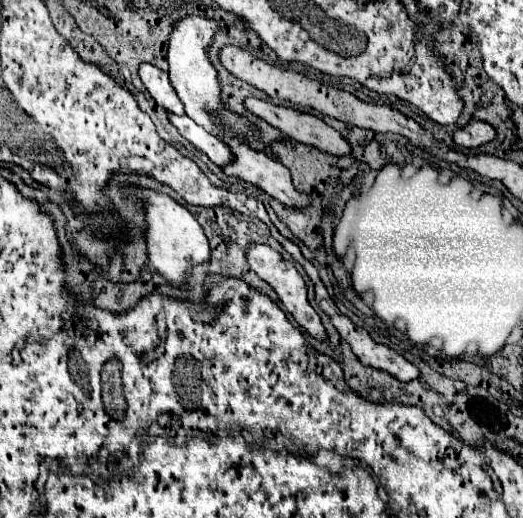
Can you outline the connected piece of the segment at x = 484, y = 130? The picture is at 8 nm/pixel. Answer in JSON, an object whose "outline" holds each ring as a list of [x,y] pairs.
{"outline":[[[470,121],[466,127],[458,129],[454,133],[454,143],[462,145],[462,147],[480,147],[488,141],[492,141],[496,135],[496,131],[484,123],[484,121]]]}

